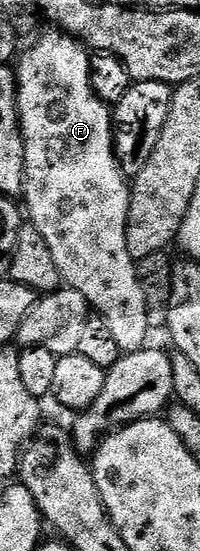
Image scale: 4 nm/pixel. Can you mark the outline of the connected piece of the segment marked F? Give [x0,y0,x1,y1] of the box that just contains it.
[16,29,149,353]

